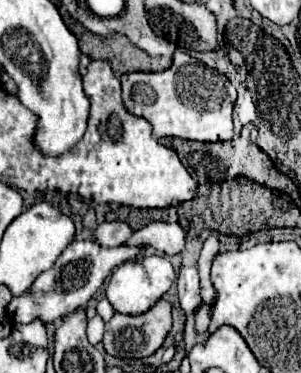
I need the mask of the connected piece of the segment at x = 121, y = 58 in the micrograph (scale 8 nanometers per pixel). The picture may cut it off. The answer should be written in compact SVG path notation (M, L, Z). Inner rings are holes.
M68 18L72 34L78 38L80 52L92 60L108 60L116 74L126 72L162 72L172 64L170 56L148 56L126 36L110 34L106 38L88 32L80 22Z

